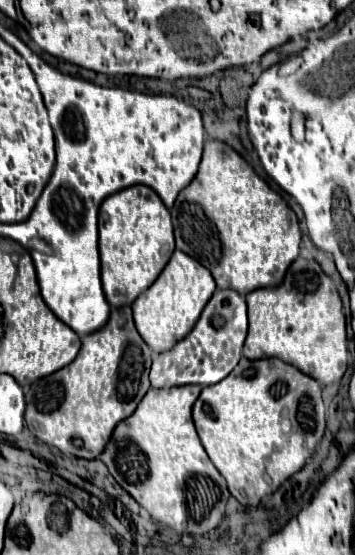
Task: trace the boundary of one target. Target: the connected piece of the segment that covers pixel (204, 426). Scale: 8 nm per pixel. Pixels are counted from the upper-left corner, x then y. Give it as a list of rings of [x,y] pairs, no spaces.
[[[242,357],[242,361],[238,361],[232,373],[224,377],[218,385],[204,387],[192,407],[192,419],[196,425],[196,433],[210,461],[214,463],[214,467],[220,469],[220,475],[226,479],[232,497],[236,497],[242,505],[258,505],[264,495],[272,493],[288,477],[298,473],[308,459],[302,429],[296,419],[298,397],[306,393],[304,379],[308,379],[304,373],[300,373],[296,367],[280,359],[250,361]]]

